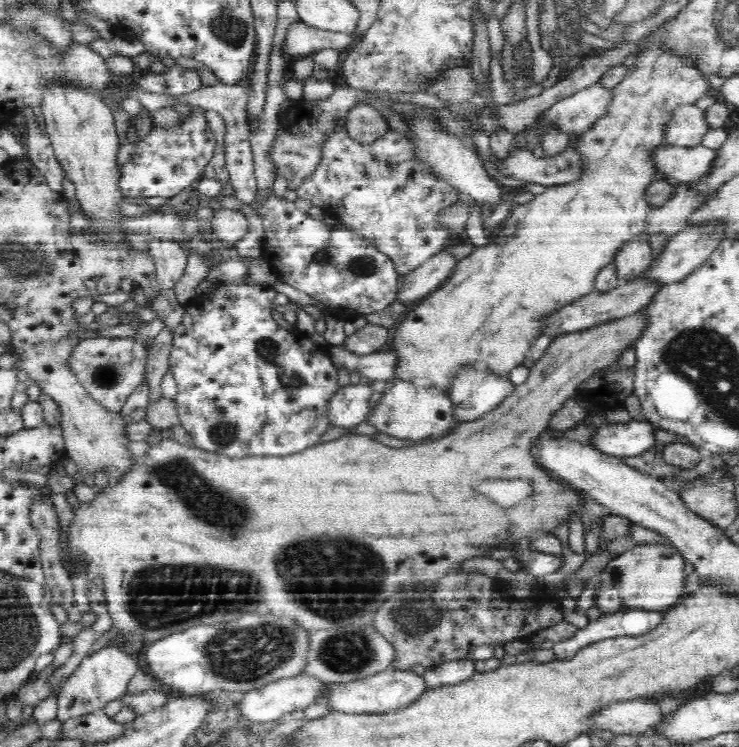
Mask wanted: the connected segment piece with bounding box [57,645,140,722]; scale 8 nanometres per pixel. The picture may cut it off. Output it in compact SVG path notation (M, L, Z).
M104 646L82 660L77 669L63 682L57 694L57 719L64 722L69 718L86 716L103 710L112 700L124 696L138 666L136 659L119 647Z

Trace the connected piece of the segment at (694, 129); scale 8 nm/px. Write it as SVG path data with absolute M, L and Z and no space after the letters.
M680 106L667 119L664 140L672 146L692 148L700 145L710 125L704 119L705 111L696 106Z

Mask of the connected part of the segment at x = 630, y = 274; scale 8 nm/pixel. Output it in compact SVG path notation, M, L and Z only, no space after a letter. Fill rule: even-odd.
M648 238L626 242L616 253L614 266L620 281L633 281L653 264L653 252Z

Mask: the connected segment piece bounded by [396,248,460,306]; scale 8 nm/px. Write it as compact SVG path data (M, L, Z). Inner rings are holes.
M446 248L432 255L424 265L402 276L403 282L399 285L396 301L409 306L416 300L426 299L432 292L440 289L444 280L451 277L453 270L456 270L457 262L460 261L448 254Z

